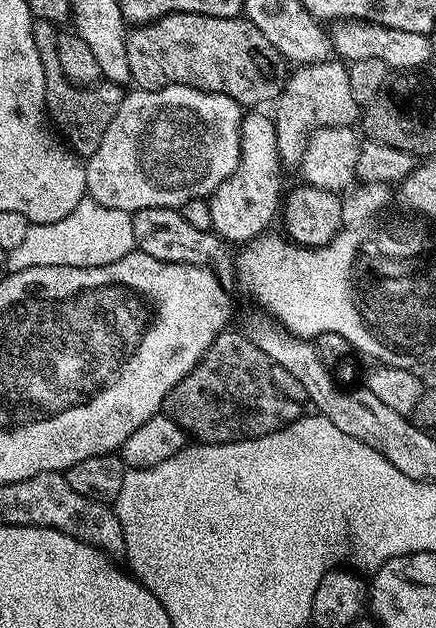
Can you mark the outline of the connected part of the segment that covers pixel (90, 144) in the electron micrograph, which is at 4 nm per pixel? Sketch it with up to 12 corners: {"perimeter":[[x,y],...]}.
{"perimeter":[[32,20],[45,71],[47,115],[86,159],[116,106],[72,85],[57,55],[57,25]]}

